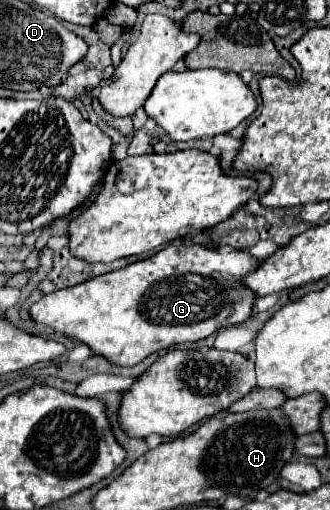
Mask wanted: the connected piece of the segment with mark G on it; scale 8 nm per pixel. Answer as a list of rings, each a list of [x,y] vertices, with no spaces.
[[[201,244],[167,246],[151,258],[139,260],[115,272],[91,278],[79,286],[67,290],[55,290],[43,296],[31,308],[35,322],[45,324],[65,336],[73,336],[87,344],[95,354],[105,356],[119,366],[135,366],[149,354],[169,350],[175,344],[197,342],[209,338],[213,332],[247,322],[253,316],[257,296],[245,288],[243,276],[251,274],[259,266],[259,258],[245,250],[219,250]]]

